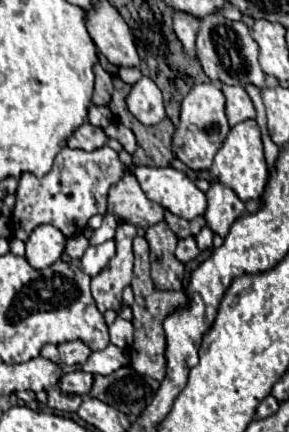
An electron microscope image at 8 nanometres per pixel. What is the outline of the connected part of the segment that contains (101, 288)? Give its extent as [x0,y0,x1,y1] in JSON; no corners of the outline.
[91,221,137,313]

